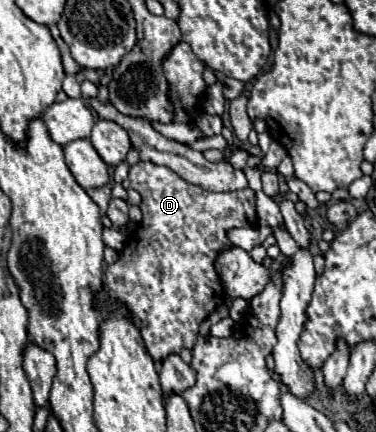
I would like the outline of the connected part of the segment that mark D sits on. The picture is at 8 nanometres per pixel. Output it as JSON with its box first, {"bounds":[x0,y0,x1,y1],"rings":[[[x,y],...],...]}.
{"bounds":[104,163,256,361],"rings":[[[136,163],[130,167],[130,173],[124,181],[124,187],[136,189],[142,195],[140,211],[142,221],[132,237],[132,245],[126,243],[116,263],[108,265],[104,271],[104,285],[108,297],[112,301],[122,303],[130,311],[132,323],[140,329],[142,343],[154,361],[164,361],[172,353],[180,353],[182,349],[194,349],[198,339],[198,327],[202,321],[214,313],[218,305],[224,303],[224,291],[216,273],[216,259],[222,251],[230,249],[232,243],[228,239],[228,231],[236,227],[256,227],[256,193],[246,187],[242,191],[226,191],[212,193],[200,185],[192,185],[176,175],[168,167],[160,167],[154,163]]]}

